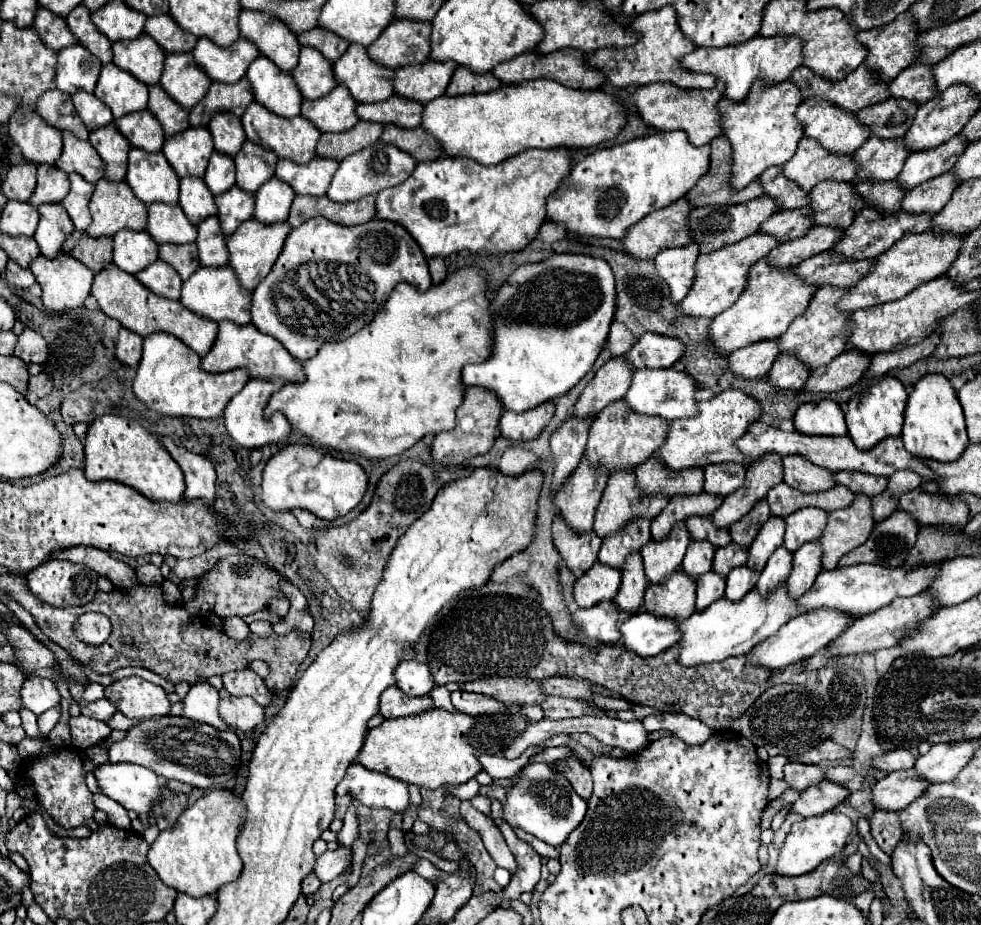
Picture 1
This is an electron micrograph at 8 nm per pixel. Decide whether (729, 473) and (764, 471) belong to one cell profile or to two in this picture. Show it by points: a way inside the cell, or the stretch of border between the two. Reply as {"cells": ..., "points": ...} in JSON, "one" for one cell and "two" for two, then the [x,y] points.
{"cells":"two","points":[[723,499],[725,499],[727,496],[730,496],[731,494],[734,494],[736,491],[738,491],[739,488],[743,487],[746,478],[746,467]]}

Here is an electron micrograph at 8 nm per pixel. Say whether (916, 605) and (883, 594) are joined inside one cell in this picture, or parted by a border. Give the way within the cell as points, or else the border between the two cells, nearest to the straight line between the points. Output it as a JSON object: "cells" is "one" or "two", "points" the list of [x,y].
{"cells":"two","points":[[851,620],[878,612],[881,608],[891,605],[893,600],[900,597],[925,594]]}

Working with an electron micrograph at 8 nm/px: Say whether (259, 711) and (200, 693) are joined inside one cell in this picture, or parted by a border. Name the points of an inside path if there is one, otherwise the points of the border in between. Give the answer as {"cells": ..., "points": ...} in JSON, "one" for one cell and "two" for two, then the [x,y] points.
{"cells":"two","points":[[222,699],[219,704],[219,714],[223,717],[223,720],[227,721],[227,724],[230,724],[235,730],[242,733]]}

